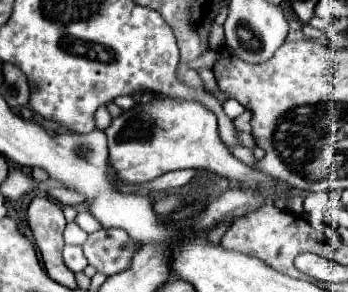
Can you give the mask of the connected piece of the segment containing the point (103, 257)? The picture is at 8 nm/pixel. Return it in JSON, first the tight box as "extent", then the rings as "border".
{"extent":[82,228,138,276],"border":[[[102,228],[90,234],[82,248],[88,264],[104,276],[114,276],[130,268],[130,260],[138,250],[134,240],[118,228]]]}

